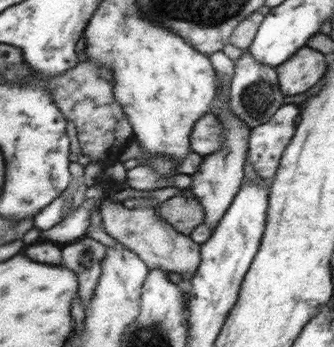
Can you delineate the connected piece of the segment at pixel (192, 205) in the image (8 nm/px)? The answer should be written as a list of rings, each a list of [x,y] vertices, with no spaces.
[[[190,188],[158,204],[158,216],[185,236],[189,236],[206,217]]]

